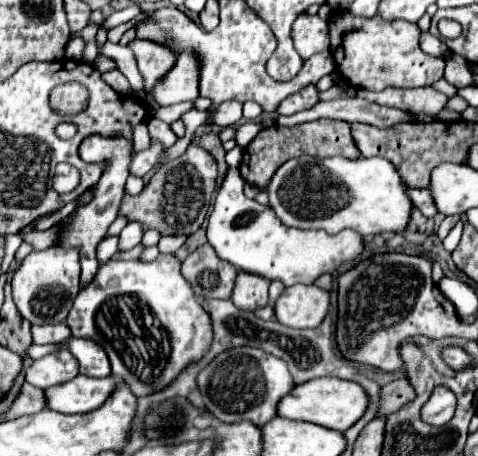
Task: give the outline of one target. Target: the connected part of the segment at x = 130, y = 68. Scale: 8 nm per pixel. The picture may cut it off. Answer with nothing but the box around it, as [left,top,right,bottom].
[101,42,143,91]

